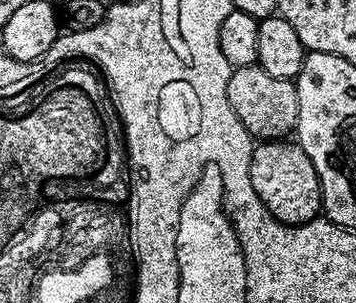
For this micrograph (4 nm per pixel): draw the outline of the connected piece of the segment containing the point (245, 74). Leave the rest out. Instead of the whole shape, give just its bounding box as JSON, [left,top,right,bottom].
[227,65,299,141]

